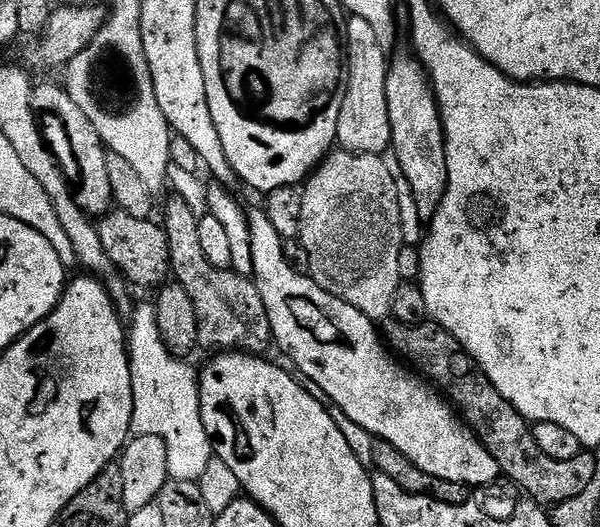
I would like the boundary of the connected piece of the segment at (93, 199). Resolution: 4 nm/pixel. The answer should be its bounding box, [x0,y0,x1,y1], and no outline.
[32,84,114,215]

